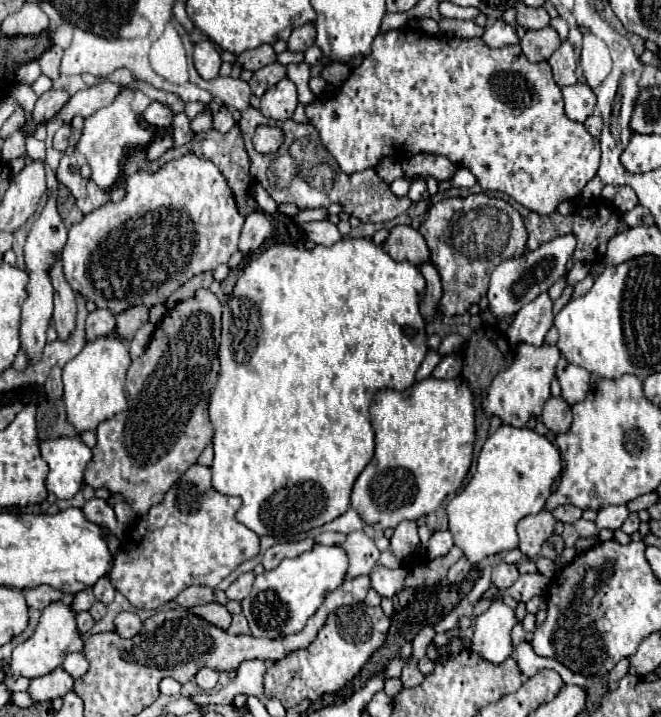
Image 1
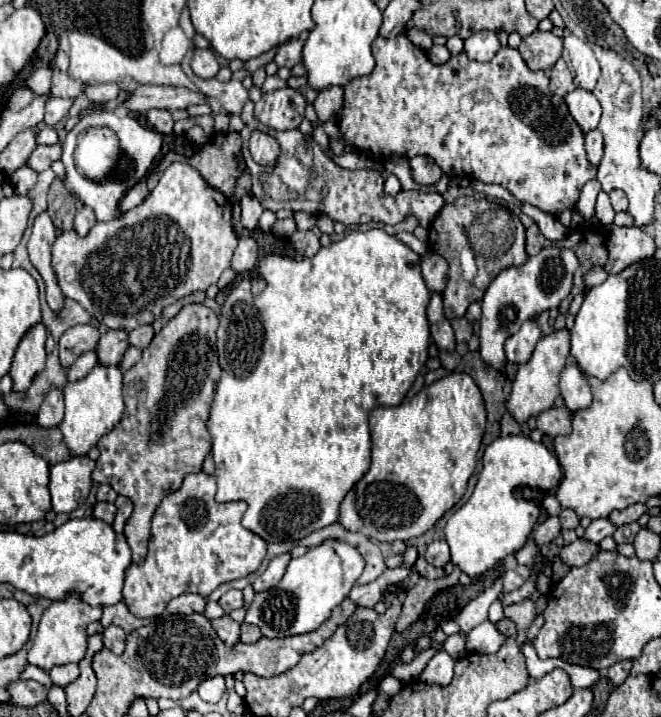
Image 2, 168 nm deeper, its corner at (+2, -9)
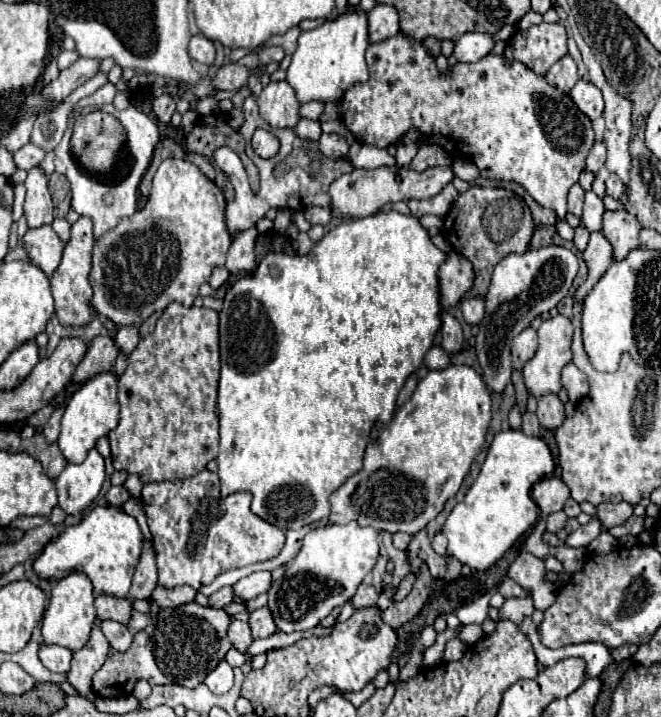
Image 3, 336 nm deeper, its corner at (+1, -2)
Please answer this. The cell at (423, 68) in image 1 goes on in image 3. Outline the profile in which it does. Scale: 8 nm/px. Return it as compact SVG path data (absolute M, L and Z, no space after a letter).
M403 33L371 43L367 49L367 65L369 81L347 89L341 101L341 119L357 141L375 147L389 147L397 145L407 131L415 129L423 135L425 143L435 143L447 153L459 151L471 157L483 179L515 181L541 207L553 209L557 217L565 219L567 193L571 185L579 181L581 171L585 171L585 155L595 141L589 117L575 107L569 95L559 91L559 99L555 99L557 89L551 87L543 75L537 75L521 61L505 65L505 57L493 53L477 63L457 63L441 73L433 55L421 45L421 41Z

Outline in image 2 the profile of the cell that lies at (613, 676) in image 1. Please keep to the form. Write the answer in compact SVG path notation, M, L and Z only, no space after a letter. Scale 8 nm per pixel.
M620 660L612 668L608 668L608 678L614 682L614 686L620 686L628 678L630 668L632 668L632 660Z

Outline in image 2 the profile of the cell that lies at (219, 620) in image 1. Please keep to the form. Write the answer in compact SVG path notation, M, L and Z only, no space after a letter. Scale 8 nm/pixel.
M228 614L222 618L212 620L212 626L216 630L216 634L220 636L220 640L228 646L234 646L236 642L240 642L240 624L234 622Z

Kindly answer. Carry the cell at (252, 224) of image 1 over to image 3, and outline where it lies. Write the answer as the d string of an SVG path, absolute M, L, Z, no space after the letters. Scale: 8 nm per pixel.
M251 227L247 231L243 231L233 245L229 247L226 257L225 268L231 273L253 273L255 271L255 241L259 233L255 227Z

